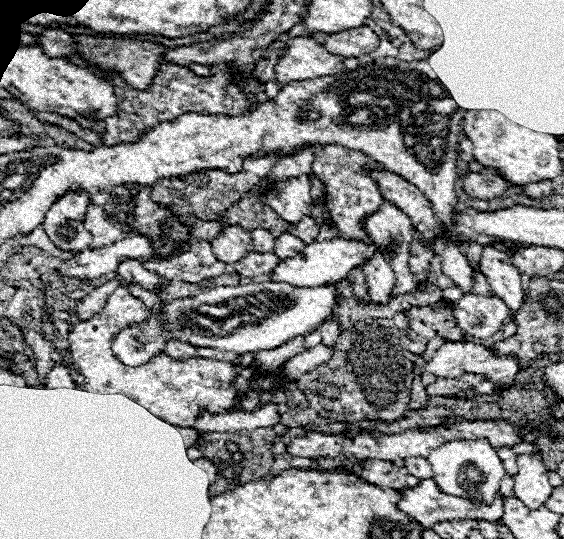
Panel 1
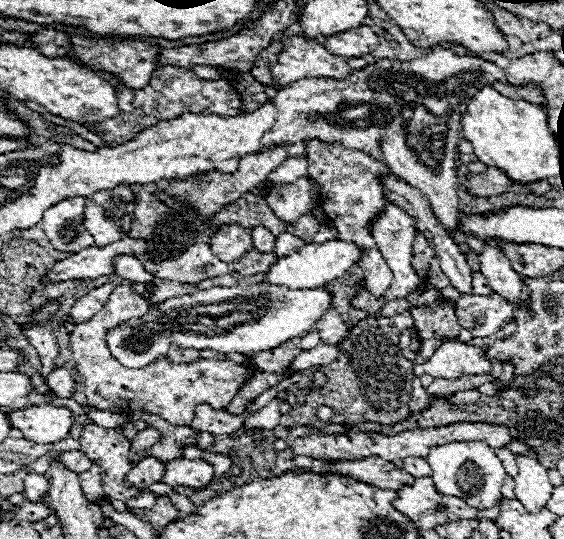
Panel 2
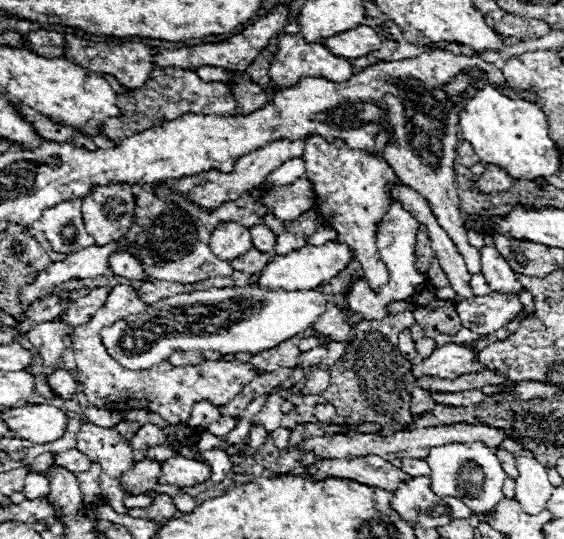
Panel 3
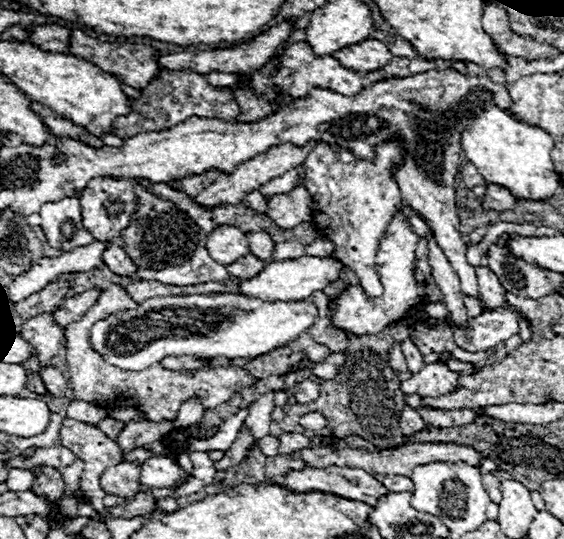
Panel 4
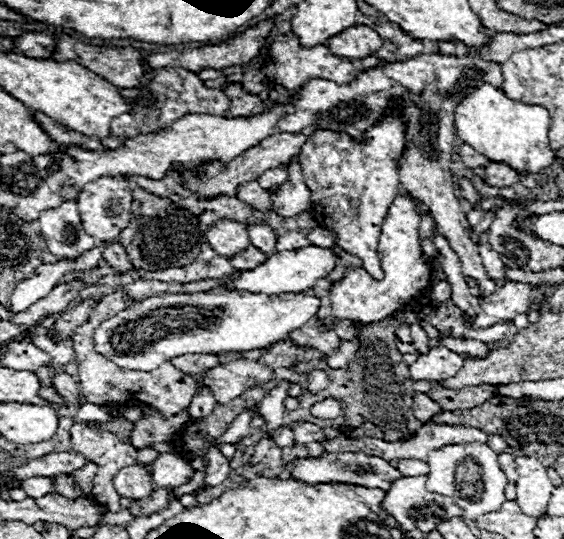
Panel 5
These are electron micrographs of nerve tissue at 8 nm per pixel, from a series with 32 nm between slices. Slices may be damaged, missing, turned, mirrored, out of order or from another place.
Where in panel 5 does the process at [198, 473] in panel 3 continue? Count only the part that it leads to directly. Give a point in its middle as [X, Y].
[170, 471]

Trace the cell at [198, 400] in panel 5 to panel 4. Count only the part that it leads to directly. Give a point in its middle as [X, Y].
[192, 412]

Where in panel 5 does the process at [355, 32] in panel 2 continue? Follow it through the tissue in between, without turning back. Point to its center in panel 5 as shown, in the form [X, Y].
[359, 42]

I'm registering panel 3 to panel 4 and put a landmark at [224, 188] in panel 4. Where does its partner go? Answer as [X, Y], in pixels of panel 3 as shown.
[222, 183]

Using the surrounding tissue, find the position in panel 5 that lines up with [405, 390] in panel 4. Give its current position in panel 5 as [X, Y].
[415, 374]

